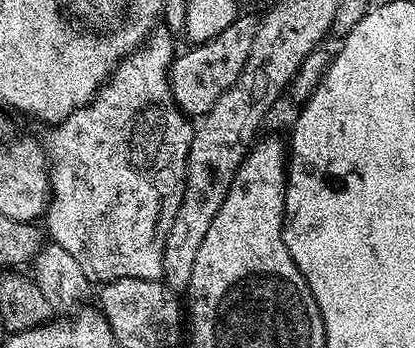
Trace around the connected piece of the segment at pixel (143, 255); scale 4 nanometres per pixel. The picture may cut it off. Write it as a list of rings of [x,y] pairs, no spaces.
[[[157,30],[149,39],[141,45],[137,51],[125,57],[112,76],[97,89],[97,95],[85,105],[84,108],[76,108],[70,116],[65,117],[58,124],[52,125],[43,139],[43,151],[47,157],[49,170],[49,206],[43,217],[43,228],[48,239],[54,244],[63,246],[75,262],[83,269],[83,274],[94,285],[110,284],[119,278],[143,278],[144,280],[161,280],[163,277],[163,246],[165,245],[165,231],[171,226],[175,214],[183,200],[185,189],[185,167],[187,166],[187,154],[193,141],[194,125],[190,117],[186,116],[175,102],[173,91],[169,85],[169,66],[175,59],[173,52],[173,40],[167,33]]]

